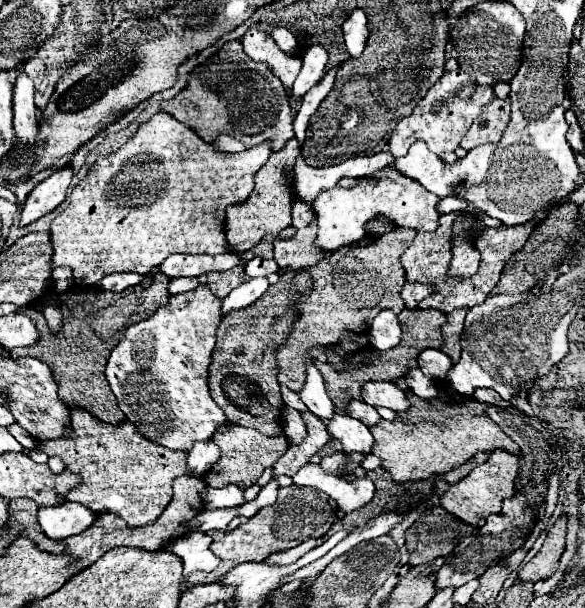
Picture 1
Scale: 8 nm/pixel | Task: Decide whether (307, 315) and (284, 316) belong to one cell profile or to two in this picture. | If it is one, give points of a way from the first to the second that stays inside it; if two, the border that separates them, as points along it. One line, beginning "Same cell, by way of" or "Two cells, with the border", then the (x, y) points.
Two cells, with the border (278, 371), (274, 353), (290, 334), (292, 323), (298, 320), (296, 305), (299, 298), (301, 298), (301, 294), (309, 292), (311, 289), (308, 268)

